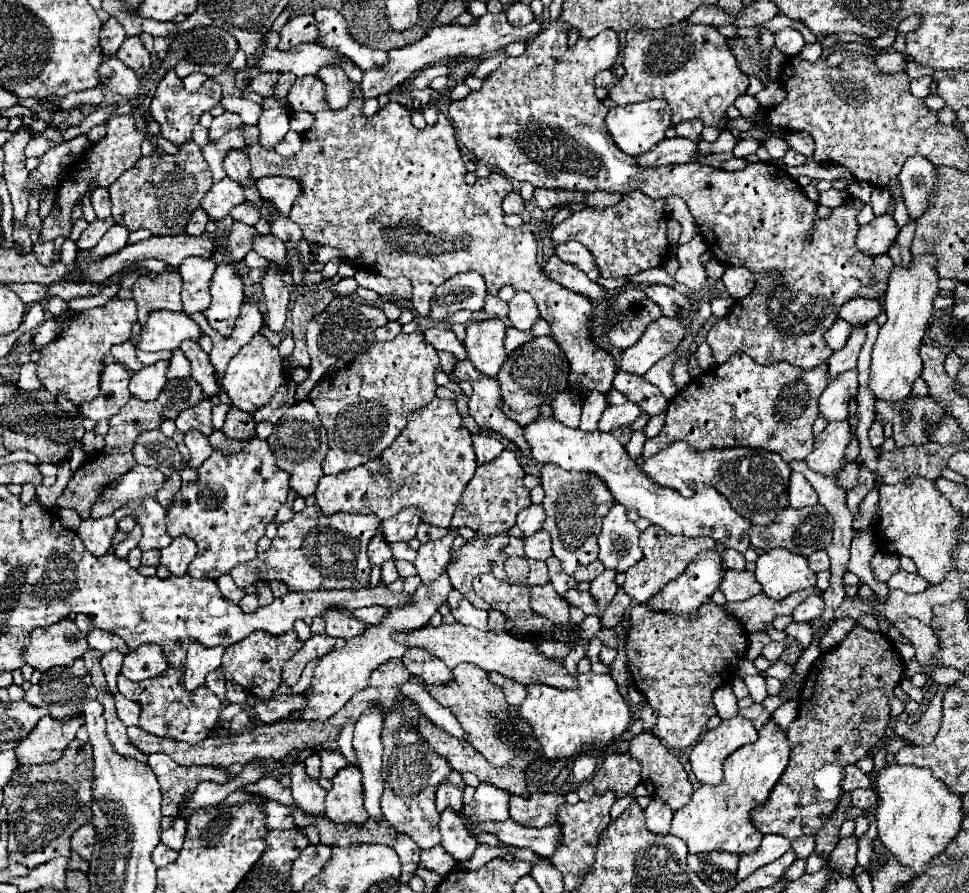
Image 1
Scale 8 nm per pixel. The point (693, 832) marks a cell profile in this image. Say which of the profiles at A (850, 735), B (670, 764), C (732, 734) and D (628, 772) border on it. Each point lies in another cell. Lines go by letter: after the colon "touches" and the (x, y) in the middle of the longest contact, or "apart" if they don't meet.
A: touches (772, 789)
B: touches (685, 804)
C: touches (727, 757)
D: apart

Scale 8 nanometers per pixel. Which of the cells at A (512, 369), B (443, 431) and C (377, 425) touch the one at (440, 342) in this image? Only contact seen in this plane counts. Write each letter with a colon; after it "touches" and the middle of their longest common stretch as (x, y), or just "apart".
A: apart
B: apart
C: touches (427, 342)

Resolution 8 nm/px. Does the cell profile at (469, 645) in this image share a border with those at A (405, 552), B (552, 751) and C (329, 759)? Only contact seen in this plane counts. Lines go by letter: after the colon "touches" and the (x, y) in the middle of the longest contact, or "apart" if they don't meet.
A: apart
B: touches (553, 686)
C: apart

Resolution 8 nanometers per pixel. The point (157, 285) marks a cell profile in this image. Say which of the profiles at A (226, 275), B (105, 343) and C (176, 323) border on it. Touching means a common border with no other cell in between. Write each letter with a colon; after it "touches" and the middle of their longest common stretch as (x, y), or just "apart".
A: apart
B: touches (136, 308)
C: touches (160, 309)

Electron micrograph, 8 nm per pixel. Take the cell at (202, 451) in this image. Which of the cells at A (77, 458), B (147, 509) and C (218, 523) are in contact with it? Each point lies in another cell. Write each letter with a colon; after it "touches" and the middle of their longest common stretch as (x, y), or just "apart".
A: apart
B: apart
C: touches (205, 460)

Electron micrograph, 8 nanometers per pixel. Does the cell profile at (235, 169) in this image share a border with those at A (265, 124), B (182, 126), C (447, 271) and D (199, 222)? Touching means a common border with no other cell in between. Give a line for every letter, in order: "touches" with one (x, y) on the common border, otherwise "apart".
A: apart
B: apart
C: touches (250, 165)
D: apart

